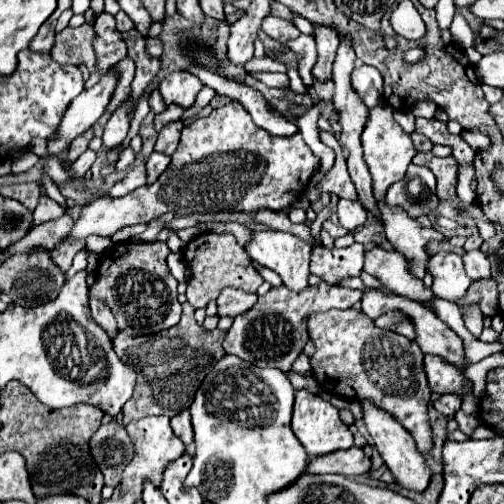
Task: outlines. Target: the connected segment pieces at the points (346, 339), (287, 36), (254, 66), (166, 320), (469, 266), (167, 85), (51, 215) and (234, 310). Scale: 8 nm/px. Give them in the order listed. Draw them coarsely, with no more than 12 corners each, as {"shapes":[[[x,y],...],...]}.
{"shapes":[[[362,310],[308,316],[312,372],[370,398],[428,456],[430,388],[414,340]],[[266,16],[262,22],[270,38],[286,44],[300,36],[290,20]],[[252,58],[248,72],[286,72],[284,62]],[[120,242],[98,258],[90,298],[118,330],[180,322],[166,242]],[[480,250],[462,256],[472,280],[490,276],[488,258]],[[176,70],[160,82],[166,104],[190,108],[202,82],[188,70]],[[42,194],[34,208],[34,224],[66,214],[64,206]],[[224,288],[218,296],[218,316],[240,316],[258,296]]]}

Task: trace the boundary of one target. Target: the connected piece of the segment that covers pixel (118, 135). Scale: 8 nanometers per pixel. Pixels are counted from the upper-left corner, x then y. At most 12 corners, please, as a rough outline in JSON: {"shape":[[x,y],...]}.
{"shape":[[124,100],[104,128],[104,146],[122,144],[132,118],[132,100]]}

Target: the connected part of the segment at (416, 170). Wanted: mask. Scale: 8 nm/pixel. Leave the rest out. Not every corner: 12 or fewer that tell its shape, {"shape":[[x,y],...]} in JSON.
{"shape":[[410,164],[386,206],[414,220],[440,206],[432,170]]}

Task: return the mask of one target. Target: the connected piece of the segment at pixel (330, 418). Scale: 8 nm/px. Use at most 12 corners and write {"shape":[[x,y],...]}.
{"shape":[[296,390],[292,432],[322,456],[354,446],[338,408]]}

